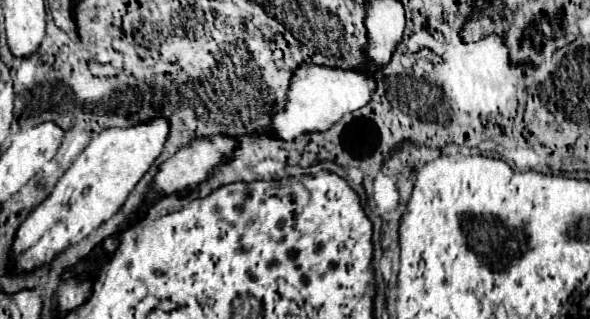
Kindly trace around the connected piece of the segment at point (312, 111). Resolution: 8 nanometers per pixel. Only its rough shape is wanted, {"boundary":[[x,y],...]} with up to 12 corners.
{"boundary":[[304,64],[286,110],[274,114],[282,140],[330,128],[368,104],[374,80]]}

